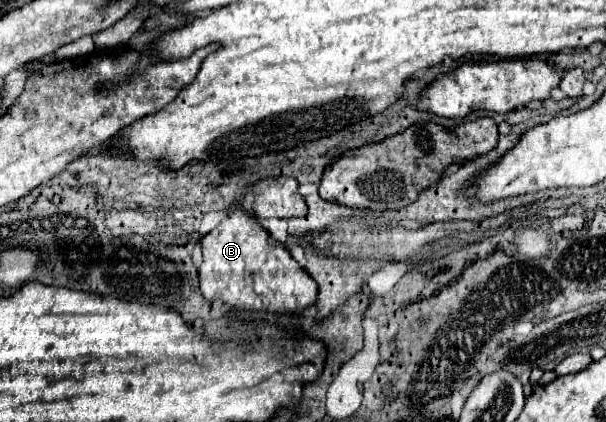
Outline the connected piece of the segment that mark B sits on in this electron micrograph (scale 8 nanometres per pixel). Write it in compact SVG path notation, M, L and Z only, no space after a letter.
M241 204L229 208L229 216L219 222L209 234L201 238L203 262L199 266L199 286L203 296L213 302L221 298L223 302L239 310L269 310L269 312L303 312L317 300L317 284L311 276L291 258L289 250L271 238L271 234L255 220L253 214L241 208Z

